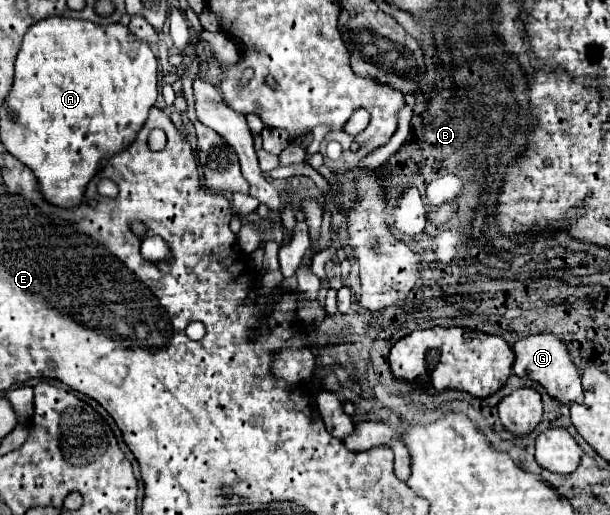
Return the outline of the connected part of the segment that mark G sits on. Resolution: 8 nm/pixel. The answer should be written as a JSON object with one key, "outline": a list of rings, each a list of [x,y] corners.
{"outline":[[[539,331],[539,333],[531,333],[529,337],[519,339],[513,345],[515,351],[515,363],[513,363],[513,371],[519,377],[529,377],[537,383],[541,383],[545,387],[545,391],[559,399],[561,403],[571,403],[571,401],[581,401],[583,399],[583,387],[581,387],[581,373],[577,369],[577,365],[571,359],[569,347],[563,339],[559,339],[555,333],[551,331]]]}

